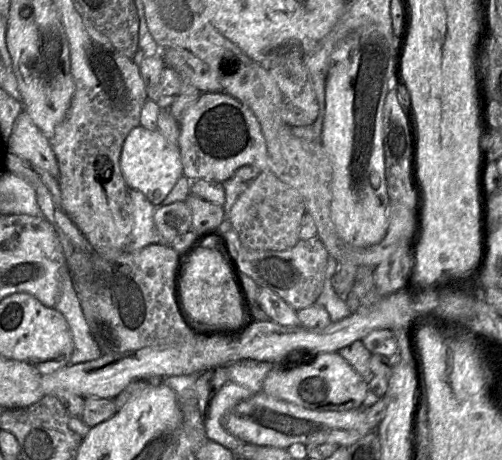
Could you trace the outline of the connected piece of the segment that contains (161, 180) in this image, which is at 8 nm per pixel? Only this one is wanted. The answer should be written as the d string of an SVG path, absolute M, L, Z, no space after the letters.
M142 126L134 128L126 137L120 155L120 168L128 187L142 192L155 207L162 205L183 175L178 146L170 143L158 130L148 130Z

